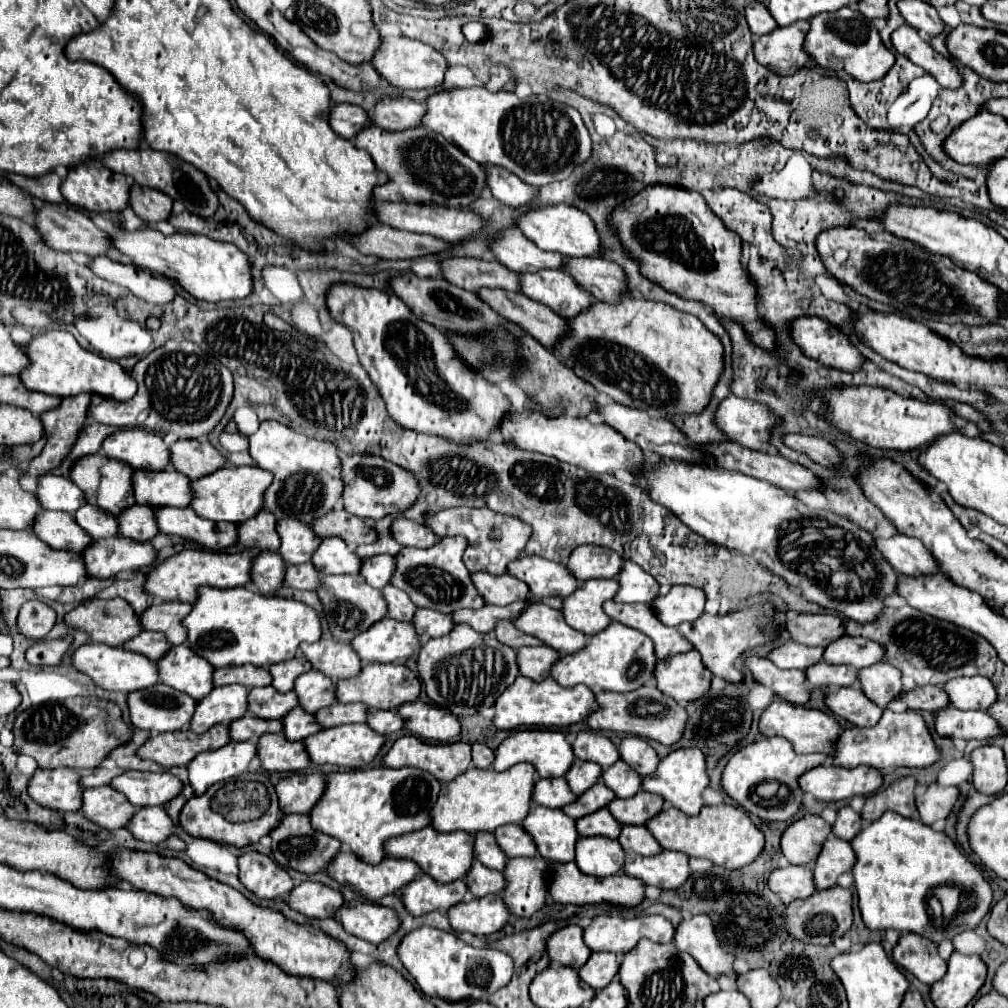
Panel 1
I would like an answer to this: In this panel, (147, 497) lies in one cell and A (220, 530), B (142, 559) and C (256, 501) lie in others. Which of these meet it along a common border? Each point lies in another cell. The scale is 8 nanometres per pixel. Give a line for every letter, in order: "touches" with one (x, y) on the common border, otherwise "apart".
A: touches (172, 506)
B: apart
C: touches (192, 492)

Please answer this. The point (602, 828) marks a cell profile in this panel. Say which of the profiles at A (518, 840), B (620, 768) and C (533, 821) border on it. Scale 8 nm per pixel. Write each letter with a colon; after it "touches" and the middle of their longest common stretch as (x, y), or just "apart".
A: apart
B: apart
C: touches (576, 828)

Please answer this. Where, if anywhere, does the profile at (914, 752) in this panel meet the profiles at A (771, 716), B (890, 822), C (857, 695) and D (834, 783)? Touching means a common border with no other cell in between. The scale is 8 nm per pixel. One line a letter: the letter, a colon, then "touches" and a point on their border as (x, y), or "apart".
A: touches (836, 743)
B: apart
C: touches (869, 726)
D: touches (855, 766)

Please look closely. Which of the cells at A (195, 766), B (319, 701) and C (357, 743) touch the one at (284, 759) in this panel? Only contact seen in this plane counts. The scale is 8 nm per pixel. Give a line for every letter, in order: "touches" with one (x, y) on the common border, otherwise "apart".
A: touches (257, 749)
B: apart
C: touches (306, 751)

